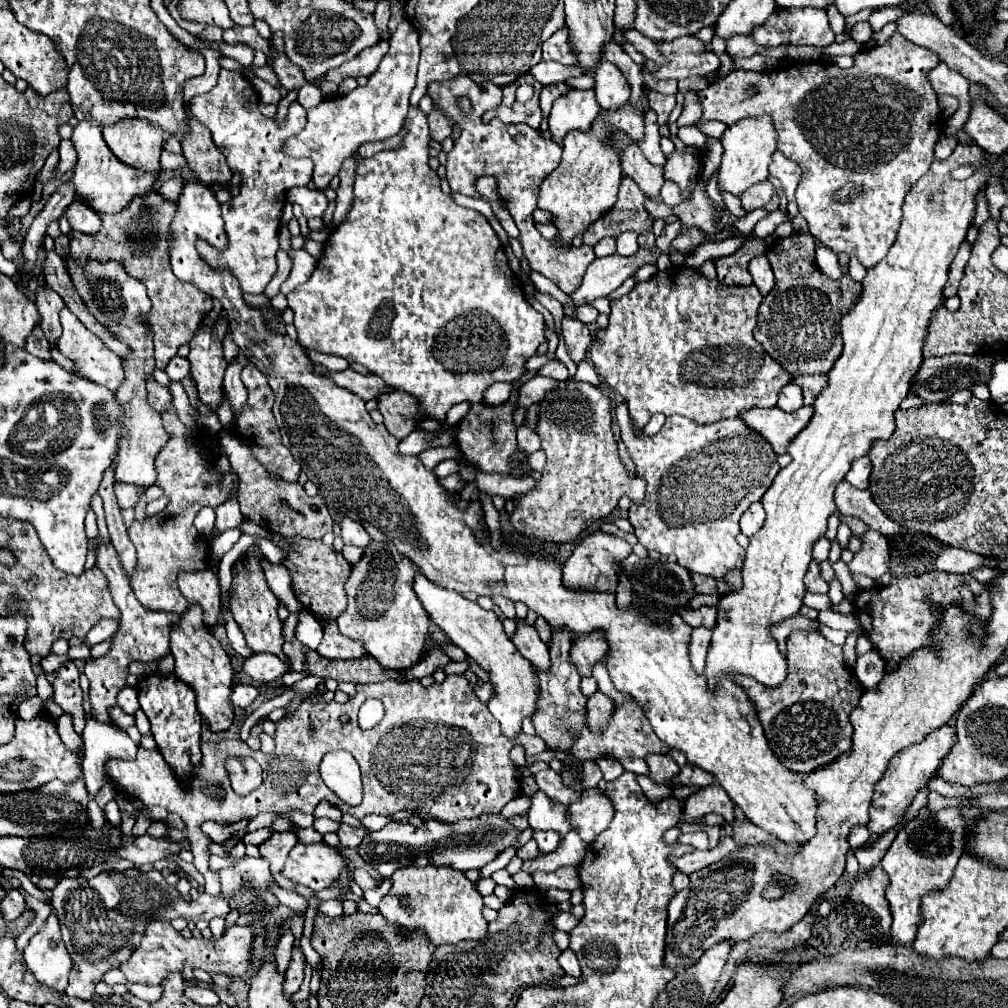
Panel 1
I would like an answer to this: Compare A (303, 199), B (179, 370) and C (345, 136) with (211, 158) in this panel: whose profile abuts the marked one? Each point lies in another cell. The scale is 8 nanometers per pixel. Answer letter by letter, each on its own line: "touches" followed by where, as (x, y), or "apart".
A: apart
B: apart
C: apart

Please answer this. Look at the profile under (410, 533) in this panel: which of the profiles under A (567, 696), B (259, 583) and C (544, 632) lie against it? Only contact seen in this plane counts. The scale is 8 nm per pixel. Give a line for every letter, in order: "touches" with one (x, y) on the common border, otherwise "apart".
A: touches (565, 628)
B: apart
C: touches (546, 620)

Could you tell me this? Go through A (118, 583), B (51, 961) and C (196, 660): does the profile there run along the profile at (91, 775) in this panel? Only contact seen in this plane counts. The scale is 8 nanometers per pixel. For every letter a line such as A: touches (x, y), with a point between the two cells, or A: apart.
A: touches (100, 720)
B: apart
C: apart

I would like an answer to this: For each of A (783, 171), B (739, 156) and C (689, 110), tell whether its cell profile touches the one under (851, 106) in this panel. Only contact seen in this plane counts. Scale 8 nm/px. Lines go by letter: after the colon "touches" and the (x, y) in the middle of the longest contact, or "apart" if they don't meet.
A: touches (796, 164)
B: touches (761, 116)
C: touches (701, 104)

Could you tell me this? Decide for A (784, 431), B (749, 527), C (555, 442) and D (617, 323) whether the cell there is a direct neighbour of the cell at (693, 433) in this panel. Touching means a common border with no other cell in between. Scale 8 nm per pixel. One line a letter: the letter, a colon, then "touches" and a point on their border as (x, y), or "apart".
A: touches (760, 434)
B: touches (743, 512)
C: touches (645, 489)
D: touches (699, 422)

